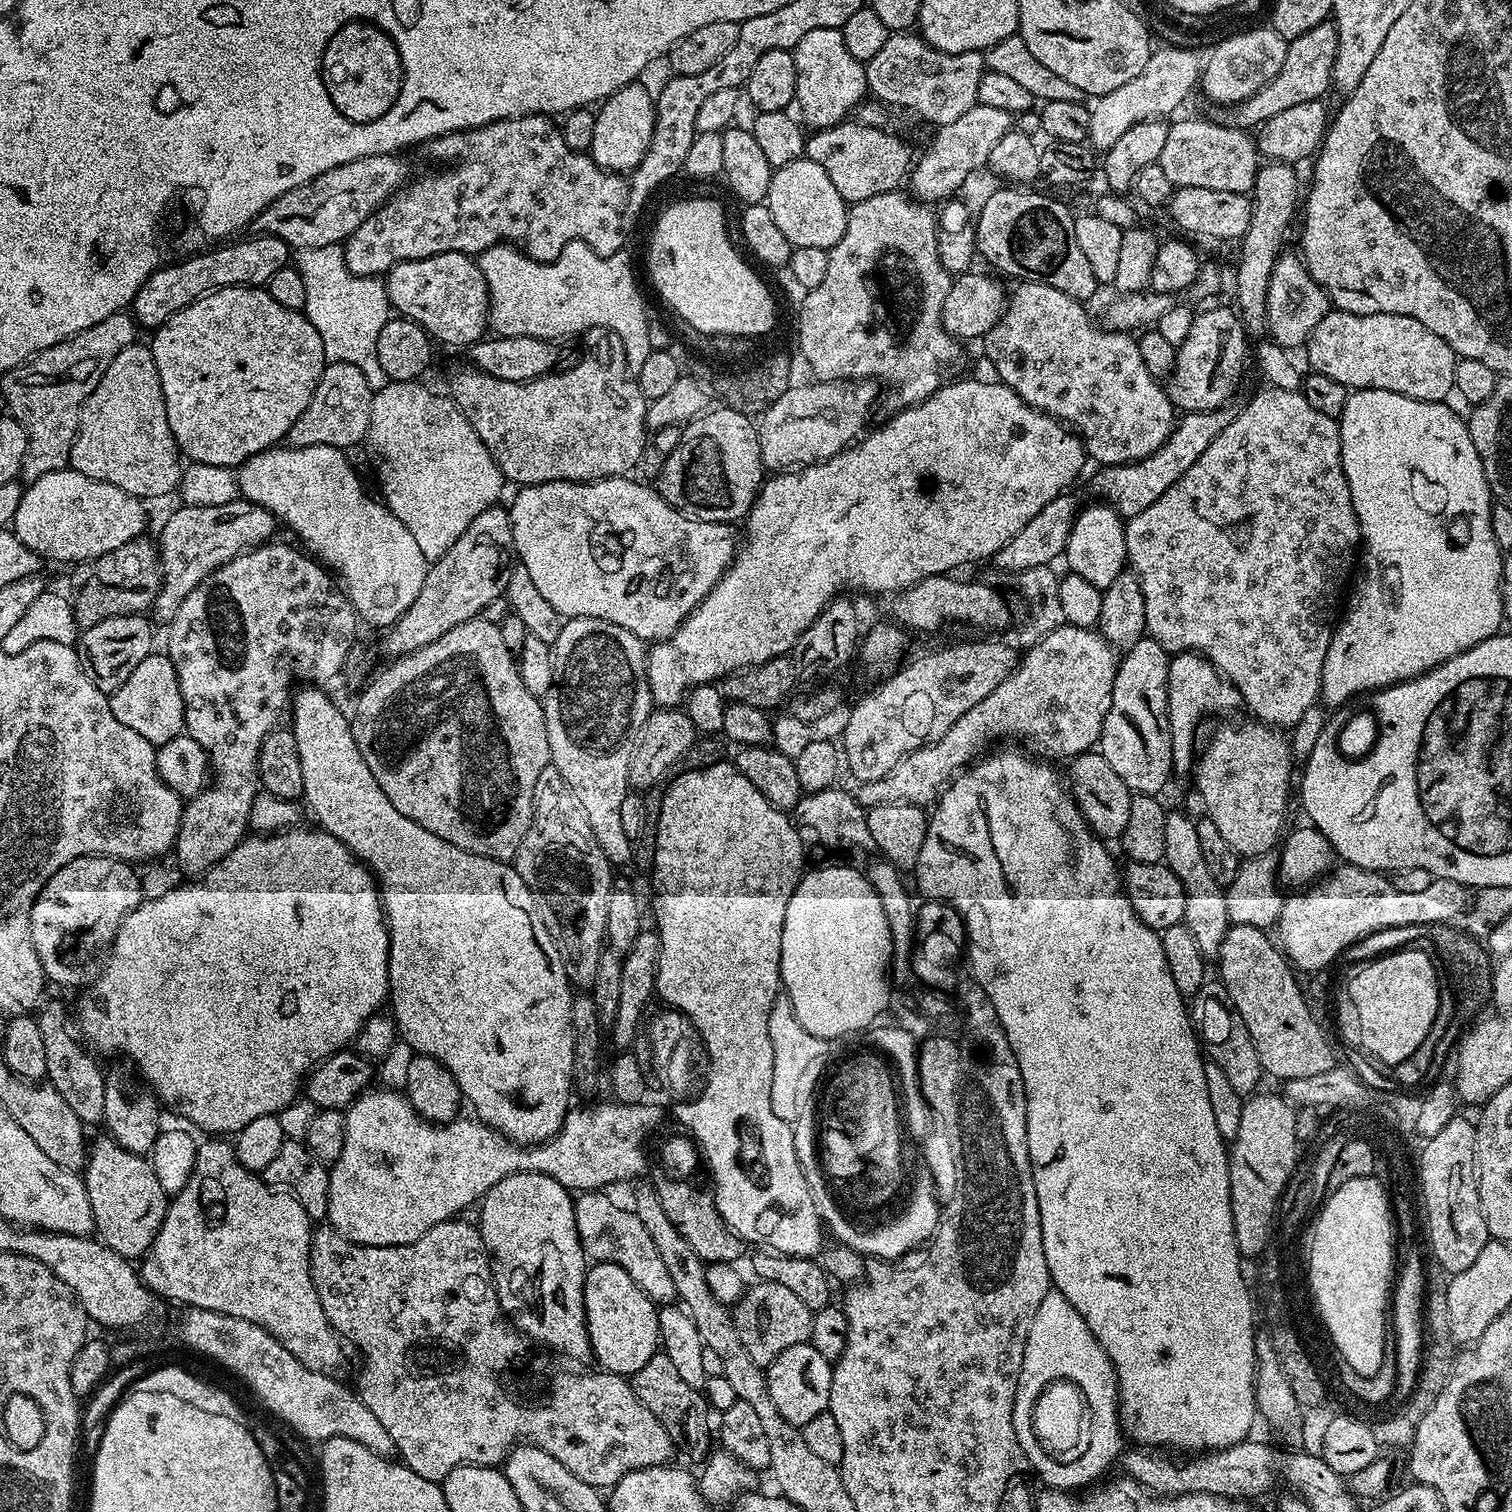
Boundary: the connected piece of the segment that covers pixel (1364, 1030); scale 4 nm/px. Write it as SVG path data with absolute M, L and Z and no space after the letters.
M1409 946L1405 952L1392 950L1387 955L1361 963L1355 970L1357 972L1348 984L1348 996L1352 999L1353 1010L1356 1011L1356 1024L1360 1027L1358 1036L1364 1043L1364 1052L1368 1056L1377 1056L1388 1066L1395 1066L1398 1062L1410 1058L1410 1054L1414 1054L1414 1050L1422 1046L1426 1034L1430 1034L1430 1026L1434 1026L1442 995L1437 965L1426 953L1420 952L1415 946Z

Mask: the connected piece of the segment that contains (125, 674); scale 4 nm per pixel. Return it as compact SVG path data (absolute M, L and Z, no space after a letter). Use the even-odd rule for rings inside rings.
M144 614L135 616L119 616L118 618L106 618L106 622L98 622L98 626L90 626L79 633L78 643L75 650L80 656L80 665L105 694L111 694L130 678L130 673L142 662L142 658L152 655L154 645L152 645L152 628L149 617Z

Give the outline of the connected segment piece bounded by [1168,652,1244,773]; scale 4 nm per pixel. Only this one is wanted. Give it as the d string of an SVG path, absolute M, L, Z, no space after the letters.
M1177 652L1168 662L1168 729L1172 766L1177 773L1191 773L1198 756L1196 731L1207 716L1224 716L1243 705L1242 694L1199 652Z

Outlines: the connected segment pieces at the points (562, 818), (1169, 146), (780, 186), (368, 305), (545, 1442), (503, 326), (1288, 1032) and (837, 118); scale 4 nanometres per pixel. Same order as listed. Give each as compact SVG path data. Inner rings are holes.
M546 767L538 774L532 799L532 825L516 851L514 867L532 892L542 922L554 942L554 950L562 958L562 970L566 970L569 984L580 990L591 989L600 956L606 951L606 901L610 898L614 868L598 846L586 814L554 767Z
M1176 120L1168 124L1166 146L1162 146L1162 154L1158 163L1162 166L1162 174L1176 188L1182 186L1206 186L1206 190L1230 190L1231 192L1251 193L1256 181L1258 167L1258 144L1252 140L1247 131L1235 126L1227 128L1224 124L1215 124L1212 120Z
M801 158L775 169L766 203L770 214L774 214L778 230L786 234L793 248L818 246L830 249L846 230L849 205L842 194L834 190L834 182L830 182L826 170L822 170L818 162Z
M338 244L299 249L294 256L294 267L302 274L306 286L306 306L302 311L314 330L318 330L318 338L322 338L325 361L350 362L350 366L362 370L372 389L384 387L386 377L382 366L378 366L378 334L382 334L382 326L390 319L384 280L354 274L346 266L344 249Z
M453 1218L426 1230L422 1238L409 1244L398 1246L366 1246L350 1242L342 1234L338 1234L330 1226L320 1226L312 1233L310 1246L310 1270L312 1281L318 1290L318 1298L322 1302L322 1310L326 1314L328 1324L336 1331L337 1336L343 1338L349 1345L360 1351L364 1361L360 1364L360 1377L354 1383L354 1391L360 1397L366 1410L382 1422L386 1434L396 1447L395 1455L399 1457L406 1467L414 1470L414 1474L422 1474L422 1478L442 1482L450 1470L463 1464L483 1464L485 1466L500 1466L508 1457L508 1453L523 1442L533 1444L546 1454L558 1458L574 1478L582 1478L591 1488L597 1490L611 1490L627 1472L653 1468L659 1464L668 1464L671 1461L674 1445L672 1439L666 1434L662 1422L642 1406L642 1402L634 1394L631 1383L625 1377L614 1372L595 1370L584 1372L579 1376L568 1368L559 1364L561 1361L547 1360L544 1356L532 1356L530 1341L527 1336L517 1332L515 1324L505 1316L496 1297L496 1285L492 1279L492 1266L490 1257L480 1237L480 1229L475 1223L467 1224L464 1218Z
M575 240L570 242L553 260L535 260L519 248L507 244L495 244L479 253L478 263L488 287L488 322L497 337L525 336L543 340L563 341L563 336L584 332L587 328L600 328L618 334L626 350L629 369L639 370L642 362L653 352L650 346L648 321L650 313L644 305L644 296L636 285L632 264L627 251L616 252L613 256L600 256L592 249Z
M1232 924L1220 947L1218 963L1220 983L1230 990L1230 998L1234 998L1234 1006L1238 1006L1238 1014L1242 1014L1242 1022L1246 1022L1246 1030L1250 1030L1250 1038L1254 1042L1254 1050L1258 1050L1258 1062L1265 1073L1277 1076L1280 1082L1294 1078L1314 1078L1314 1074L1322 1074L1334 1067L1330 1062L1329 1037L1324 1037L1321 1021L1310 1016L1306 1006L1304 988L1301 981L1296 981L1297 973L1283 951L1274 943L1263 928Z
M841 29L810 30L810 34L804 35L802 42L798 42L798 46L791 49L791 54L796 67L796 99L794 104L797 109L800 107L799 119L809 129L829 128L847 121L851 117L848 115L851 112L853 115L865 97L869 95L868 79L864 73L865 65L858 58L854 58L854 54L850 54L850 50L846 50L846 38Z

